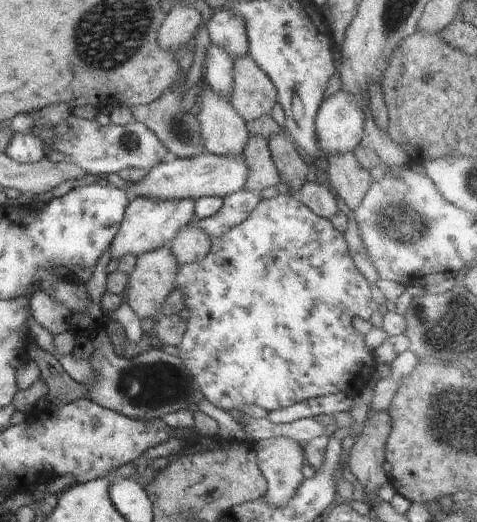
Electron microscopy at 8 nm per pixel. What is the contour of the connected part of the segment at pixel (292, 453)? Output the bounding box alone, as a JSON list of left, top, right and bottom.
[255,437,307,506]

